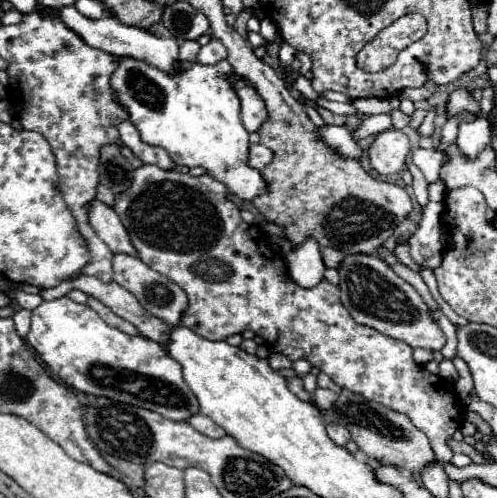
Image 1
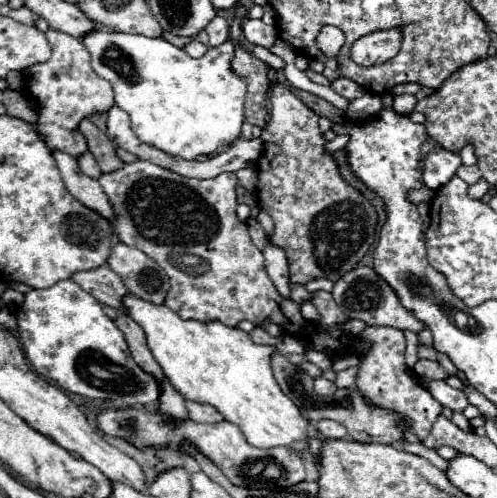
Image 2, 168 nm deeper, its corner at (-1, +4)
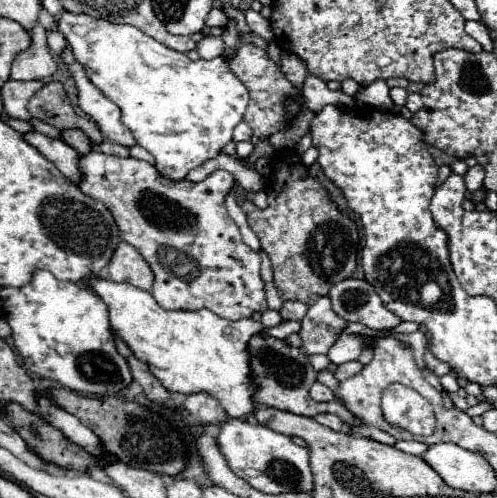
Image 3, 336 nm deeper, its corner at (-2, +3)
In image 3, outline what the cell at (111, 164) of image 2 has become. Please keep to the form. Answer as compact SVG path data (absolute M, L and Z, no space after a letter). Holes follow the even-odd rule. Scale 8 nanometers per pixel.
M51 82L51 84L43 86L39 92L35 92L33 98L29 100L27 110L31 116L35 116L59 130L77 128L77 130L83 130L93 144L103 142L103 134L99 132L95 122L91 122L89 118L79 116L75 112L75 108L65 98L63 86L59 82Z

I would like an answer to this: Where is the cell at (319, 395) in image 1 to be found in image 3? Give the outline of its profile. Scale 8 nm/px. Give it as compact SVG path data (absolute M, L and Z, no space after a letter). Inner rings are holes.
M315 382L315 384L311 386L311 398L317 400L317 402L329 402L329 400L335 398L335 394L333 394L333 390L327 388L325 384Z

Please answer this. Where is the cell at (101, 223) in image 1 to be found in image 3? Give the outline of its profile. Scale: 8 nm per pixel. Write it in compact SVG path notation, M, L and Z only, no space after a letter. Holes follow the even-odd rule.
M35 130L25 134L25 140L31 146L35 146L47 160L51 160L65 178L79 186L79 154L69 144L65 144L63 140L43 136Z

